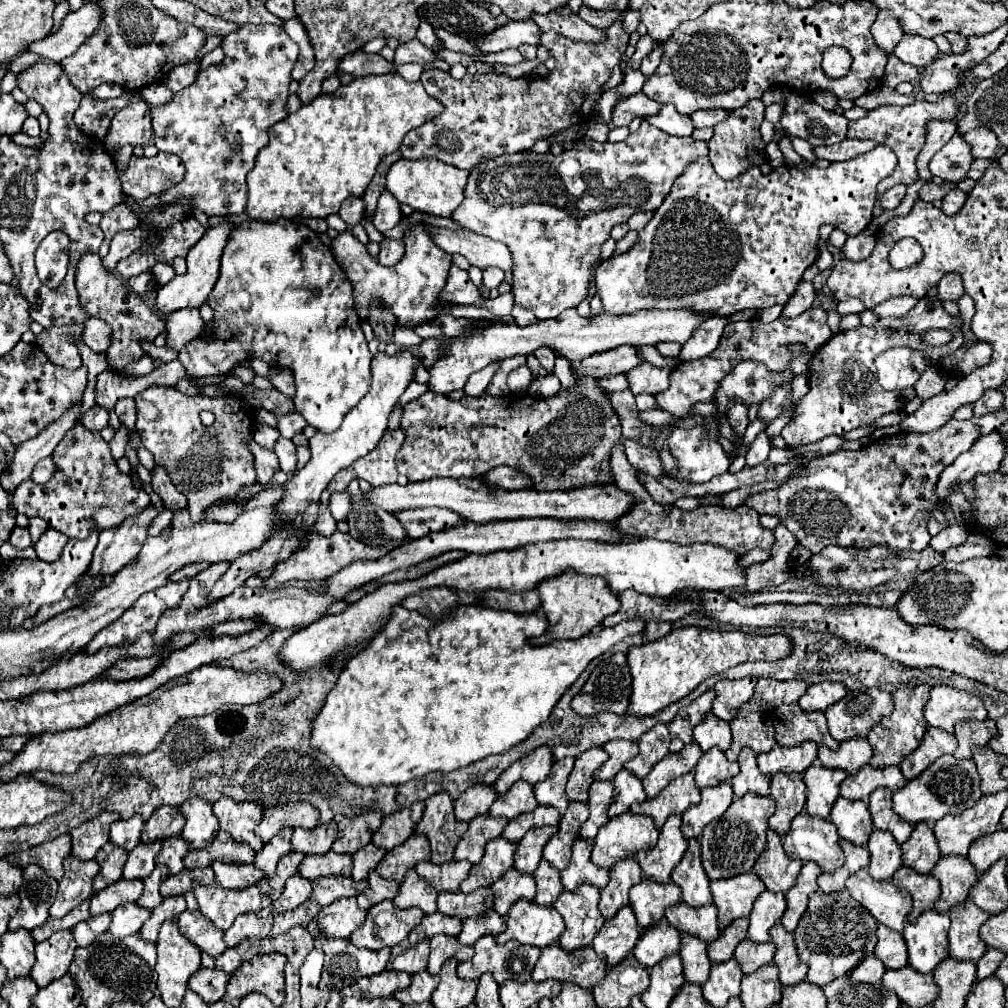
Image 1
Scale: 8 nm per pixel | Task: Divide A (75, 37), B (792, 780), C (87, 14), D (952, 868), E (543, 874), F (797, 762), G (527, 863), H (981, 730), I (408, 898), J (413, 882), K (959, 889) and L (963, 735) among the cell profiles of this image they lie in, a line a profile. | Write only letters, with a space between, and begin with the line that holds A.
A C
B
D K
E
F
G
H L
I J

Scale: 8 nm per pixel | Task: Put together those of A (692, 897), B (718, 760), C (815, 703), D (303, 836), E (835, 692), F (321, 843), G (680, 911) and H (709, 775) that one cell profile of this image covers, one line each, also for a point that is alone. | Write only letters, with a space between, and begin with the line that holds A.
A
B H
C E
D F
G

